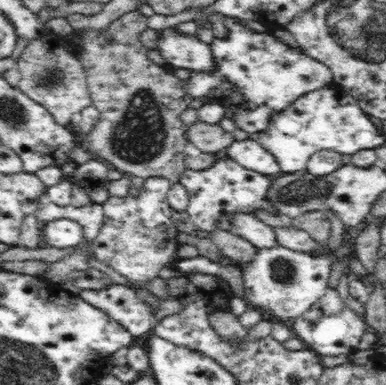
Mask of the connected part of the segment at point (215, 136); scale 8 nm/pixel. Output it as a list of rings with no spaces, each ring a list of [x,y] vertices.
[[[196,121],[188,127],[188,142],[192,142],[202,153],[219,154],[232,146],[234,141],[232,134],[218,124]]]

